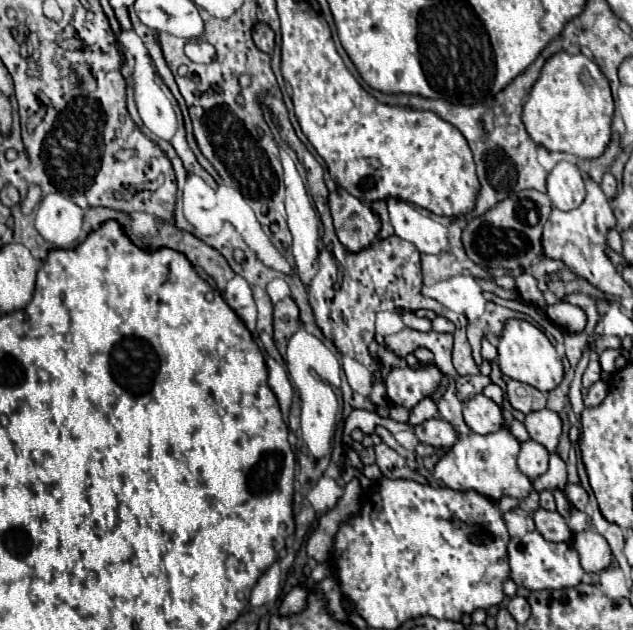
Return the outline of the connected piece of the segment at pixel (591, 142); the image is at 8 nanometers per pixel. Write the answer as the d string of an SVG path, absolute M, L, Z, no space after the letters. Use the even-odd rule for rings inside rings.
M558 51L550 55L540 69L540 77L532 85L524 103L522 123L536 145L548 151L566 151L580 159L600 157L610 143L614 101L608 79L600 67L582 53L572 55Z

